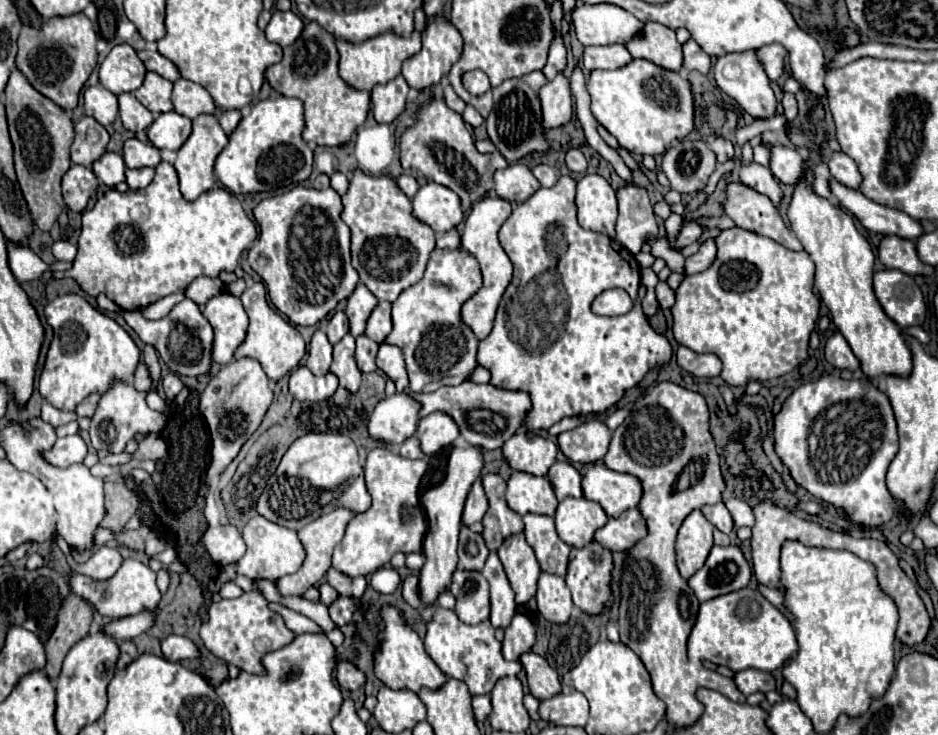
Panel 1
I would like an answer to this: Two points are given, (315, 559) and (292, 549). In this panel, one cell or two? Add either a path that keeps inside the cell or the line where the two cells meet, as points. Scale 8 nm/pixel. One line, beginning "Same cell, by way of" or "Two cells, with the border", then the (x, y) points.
Two cells, with the border (277, 581), (282, 576), (297, 572), (304, 563), (306, 551), (302, 541), (298, 538), (297, 531)

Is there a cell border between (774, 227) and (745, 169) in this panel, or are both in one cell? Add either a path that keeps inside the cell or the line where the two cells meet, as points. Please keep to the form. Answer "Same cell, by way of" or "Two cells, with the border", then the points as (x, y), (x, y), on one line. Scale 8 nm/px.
Two cells, with the border (740, 182), (750, 186), (750, 188), (760, 192), (760, 194), (768, 196), (779, 207)

